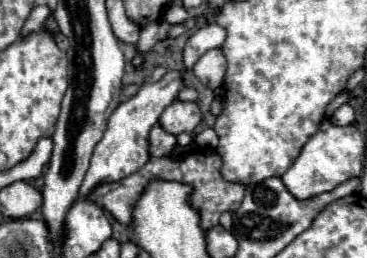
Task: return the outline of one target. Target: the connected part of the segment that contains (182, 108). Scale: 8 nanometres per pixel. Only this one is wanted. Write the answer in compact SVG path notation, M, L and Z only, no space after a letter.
M174 99L174 103L168 105L160 115L160 125L172 135L178 135L184 131L192 133L200 121L202 121L202 113L198 103L194 101Z

